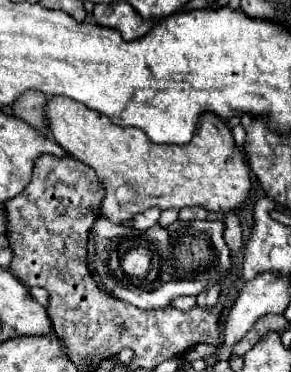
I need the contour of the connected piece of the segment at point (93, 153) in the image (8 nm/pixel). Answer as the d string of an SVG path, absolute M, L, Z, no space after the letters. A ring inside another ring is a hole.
M52 97L46 103L46 121L48 121L48 135L74 159L82 161L84 165L90 165L98 179L106 187L106 197L102 201L102 215L112 223L122 223L126 219L132 219L136 213L158 205L160 209L170 207L192 207L200 205L210 211L230 211L240 207L244 197L250 191L250 169L244 163L242 153L236 149L236 143L232 139L230 129L226 123L214 115L214 113L202 113L198 119L196 133L190 143L186 145L158 145L148 139L148 135L138 127L120 127L108 121L106 115L88 109L86 105L80 105L68 97Z

